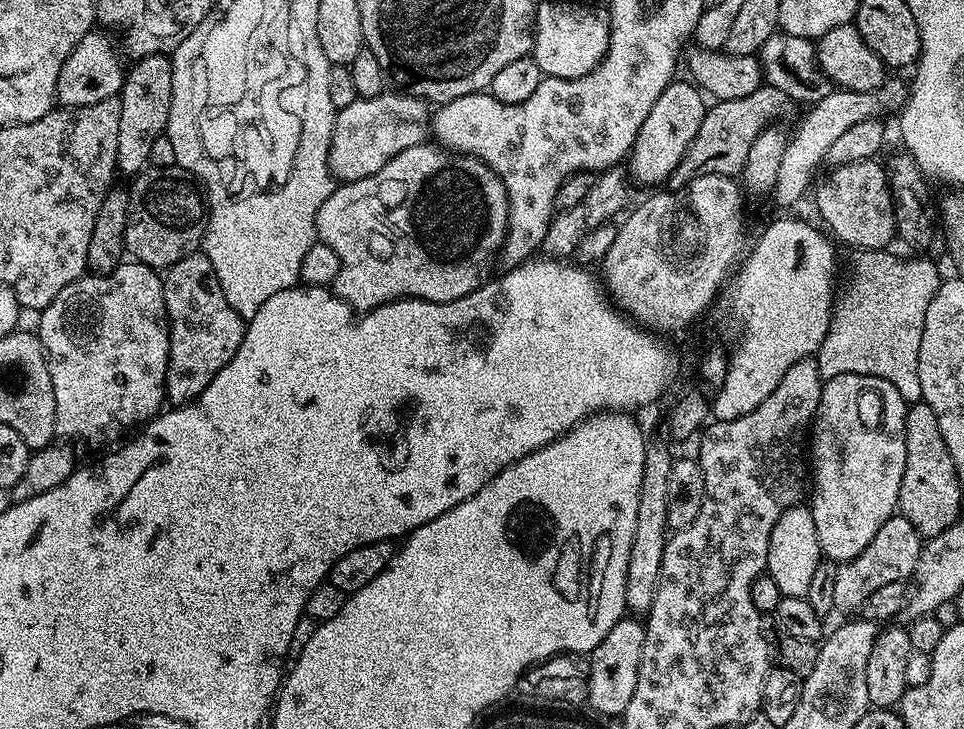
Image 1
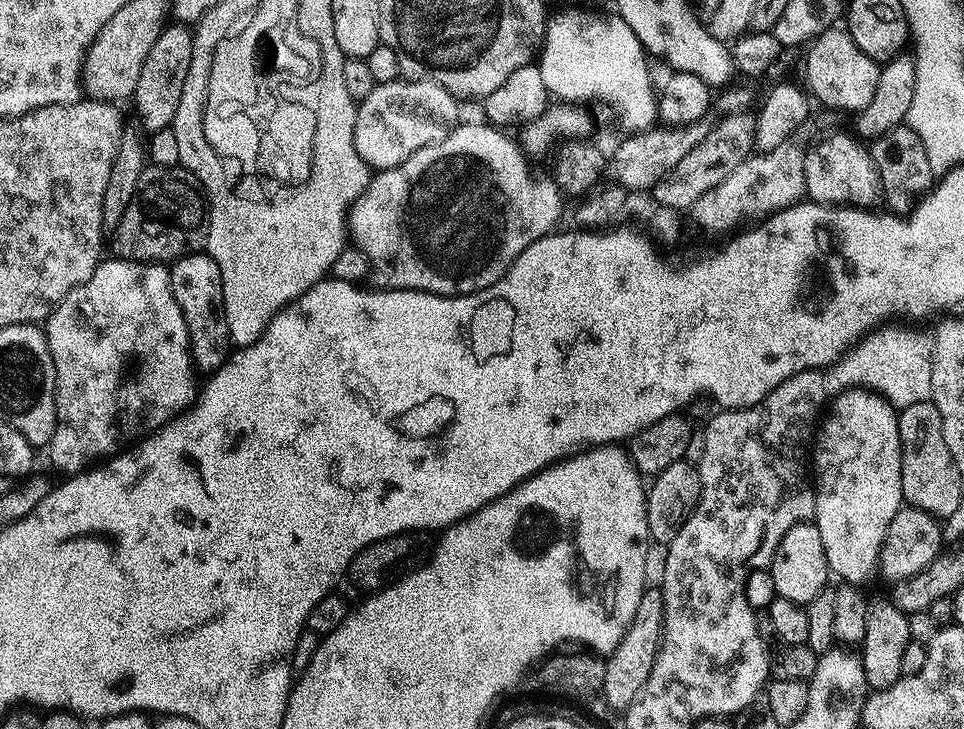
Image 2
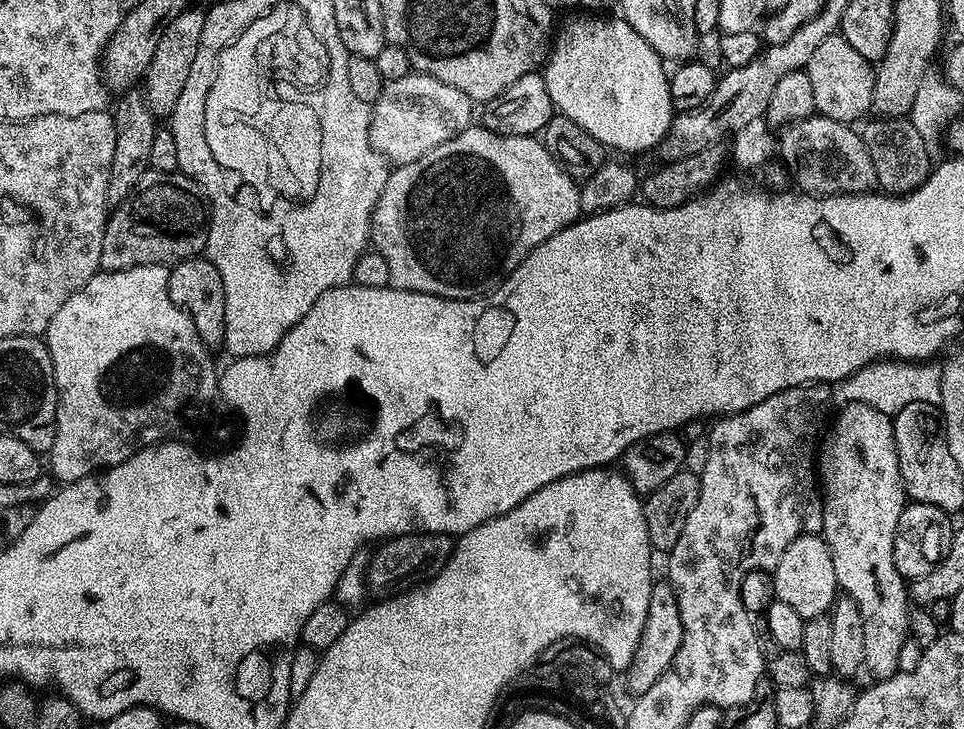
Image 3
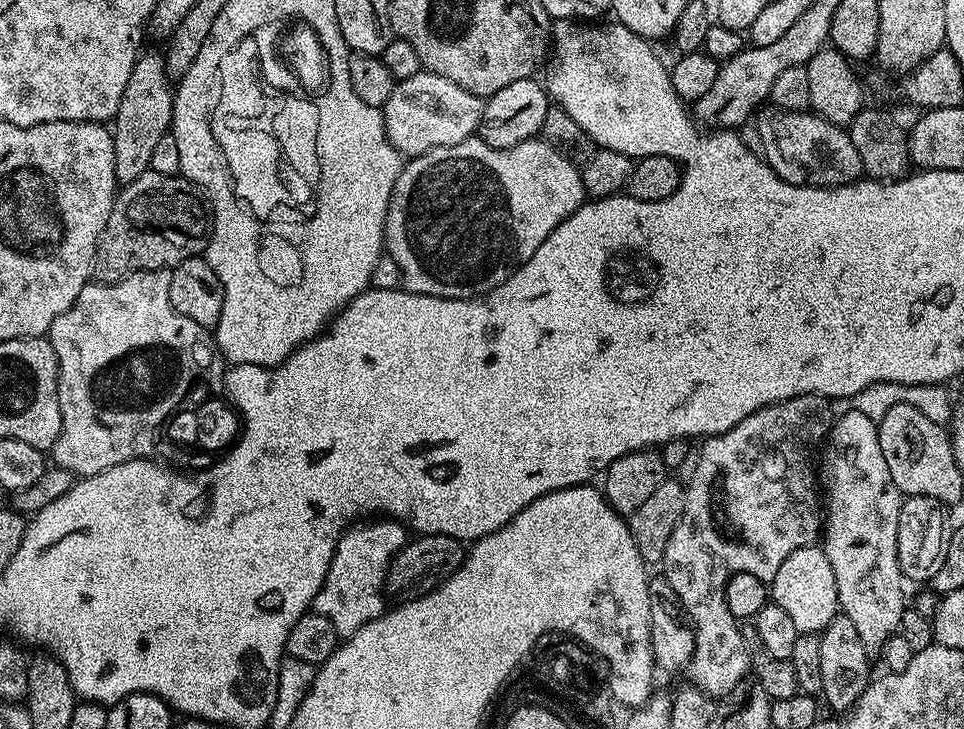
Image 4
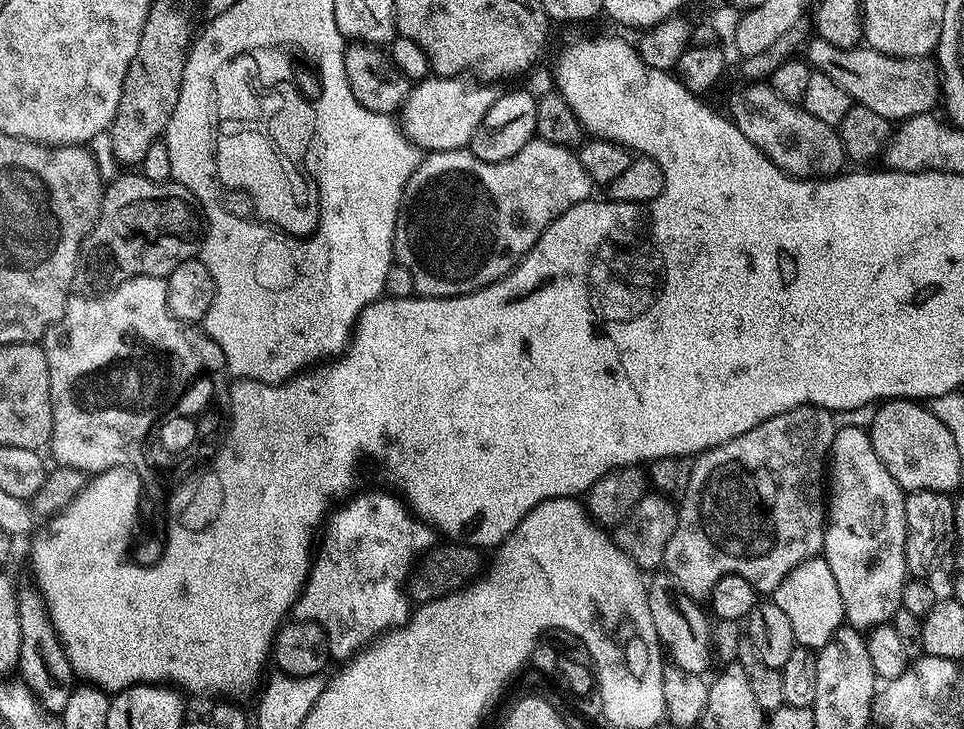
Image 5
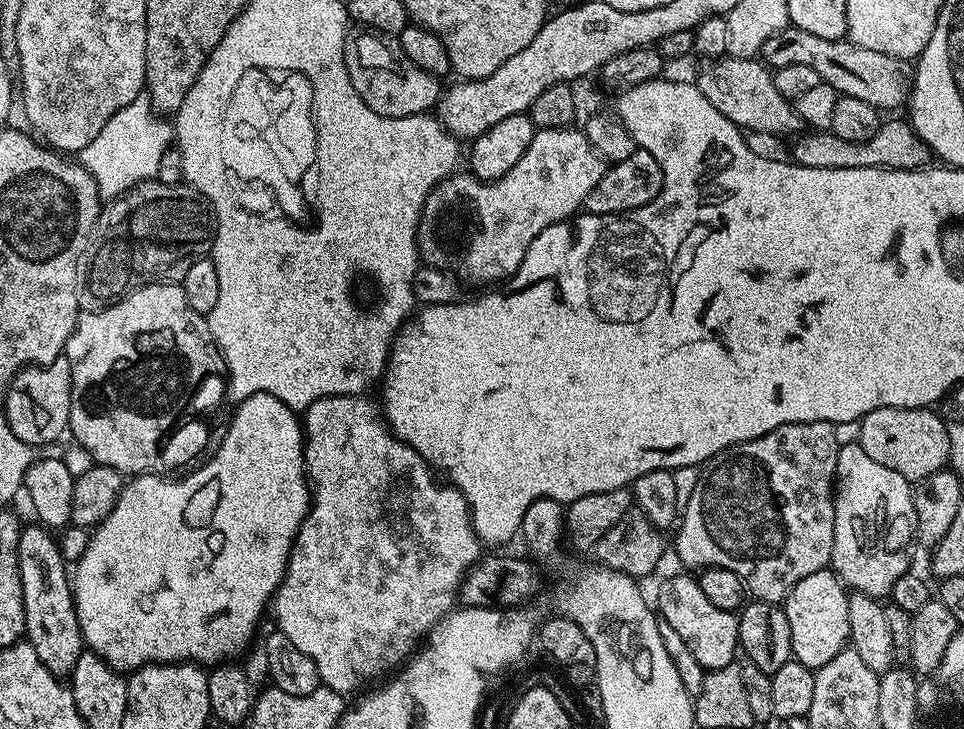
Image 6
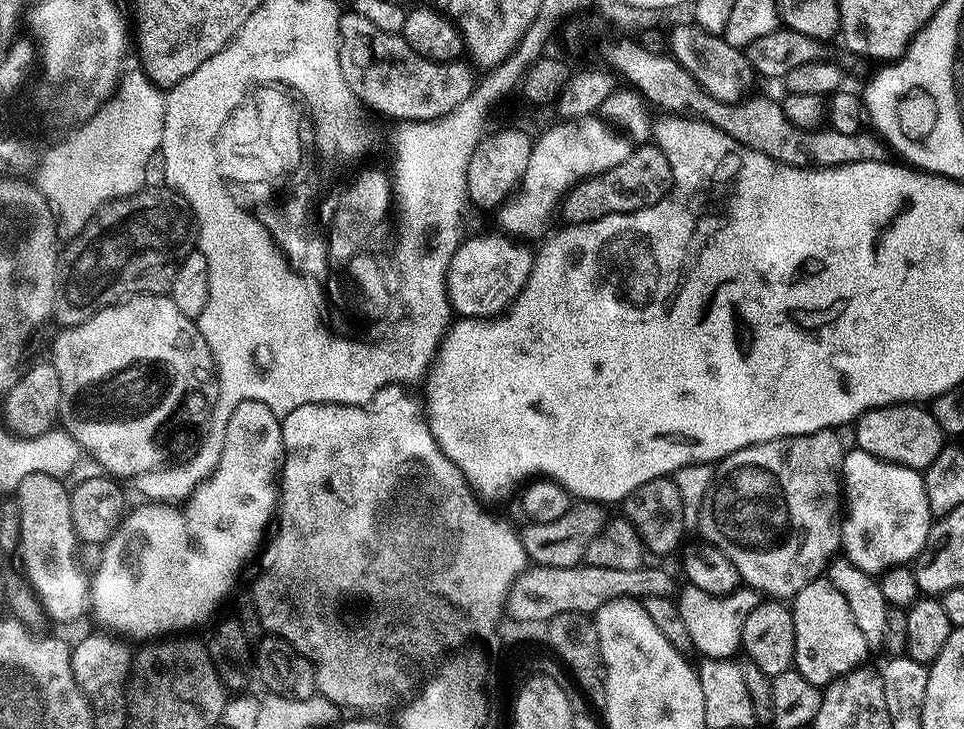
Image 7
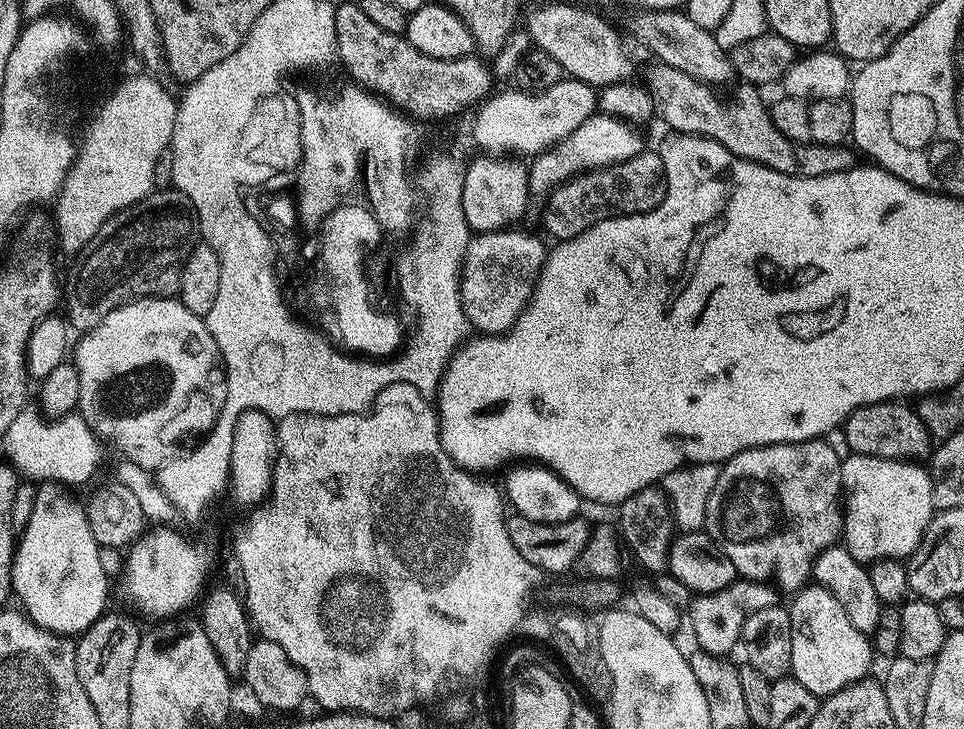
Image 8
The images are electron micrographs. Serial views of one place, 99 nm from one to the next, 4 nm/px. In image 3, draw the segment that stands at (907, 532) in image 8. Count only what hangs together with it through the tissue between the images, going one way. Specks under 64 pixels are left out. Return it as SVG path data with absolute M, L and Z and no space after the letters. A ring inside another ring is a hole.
M846 404L838 412L818 452L818 480L822 485L824 505L822 535L832 555L837 585L843 591L845 588L857 600L853 601L862 614L866 634L864 668L872 668L876 680L889 680L900 671L902 646L910 639L910 592L904 577L894 566L894 534L906 503L906 493L900 478L900 458L896 453L896 438L892 429L893 417L868 404Z

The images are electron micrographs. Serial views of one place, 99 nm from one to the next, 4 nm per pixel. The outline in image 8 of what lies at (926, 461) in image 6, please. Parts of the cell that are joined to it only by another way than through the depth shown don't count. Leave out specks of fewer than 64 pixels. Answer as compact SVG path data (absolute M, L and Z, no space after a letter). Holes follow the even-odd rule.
M883 400L877 404L863 404L858 410L851 412L842 425L851 453L888 459L920 458L916 456L925 451L926 454L934 438L918 418L915 409L909 405L907 408L904 404L907 403Z

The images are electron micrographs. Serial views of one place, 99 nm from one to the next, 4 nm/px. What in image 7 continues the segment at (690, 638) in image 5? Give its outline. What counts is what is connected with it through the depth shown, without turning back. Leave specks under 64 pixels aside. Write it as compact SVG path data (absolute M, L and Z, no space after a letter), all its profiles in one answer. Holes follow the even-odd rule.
M685 583L675 597L682 622L686 624L686 634L690 634L692 647L704 658L722 658L727 660L741 651L740 639L742 626L746 626L746 618L750 618L750 610L754 610L762 602L761 593L754 588L741 586L725 596L706 594L706 590L698 590L698 586Z

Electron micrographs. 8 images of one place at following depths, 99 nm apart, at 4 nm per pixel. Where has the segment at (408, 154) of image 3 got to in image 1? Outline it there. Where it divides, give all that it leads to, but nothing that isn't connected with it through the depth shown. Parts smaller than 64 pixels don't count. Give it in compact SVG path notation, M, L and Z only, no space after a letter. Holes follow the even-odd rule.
M385 90L379 96L357 98L354 102L350 102L350 106L339 109L336 113L328 167L337 181L361 180L370 174L378 174L378 170L382 170L382 166L386 166L390 158L402 154L402 150L425 143L429 132L430 105L419 96L410 96L399 90Z

